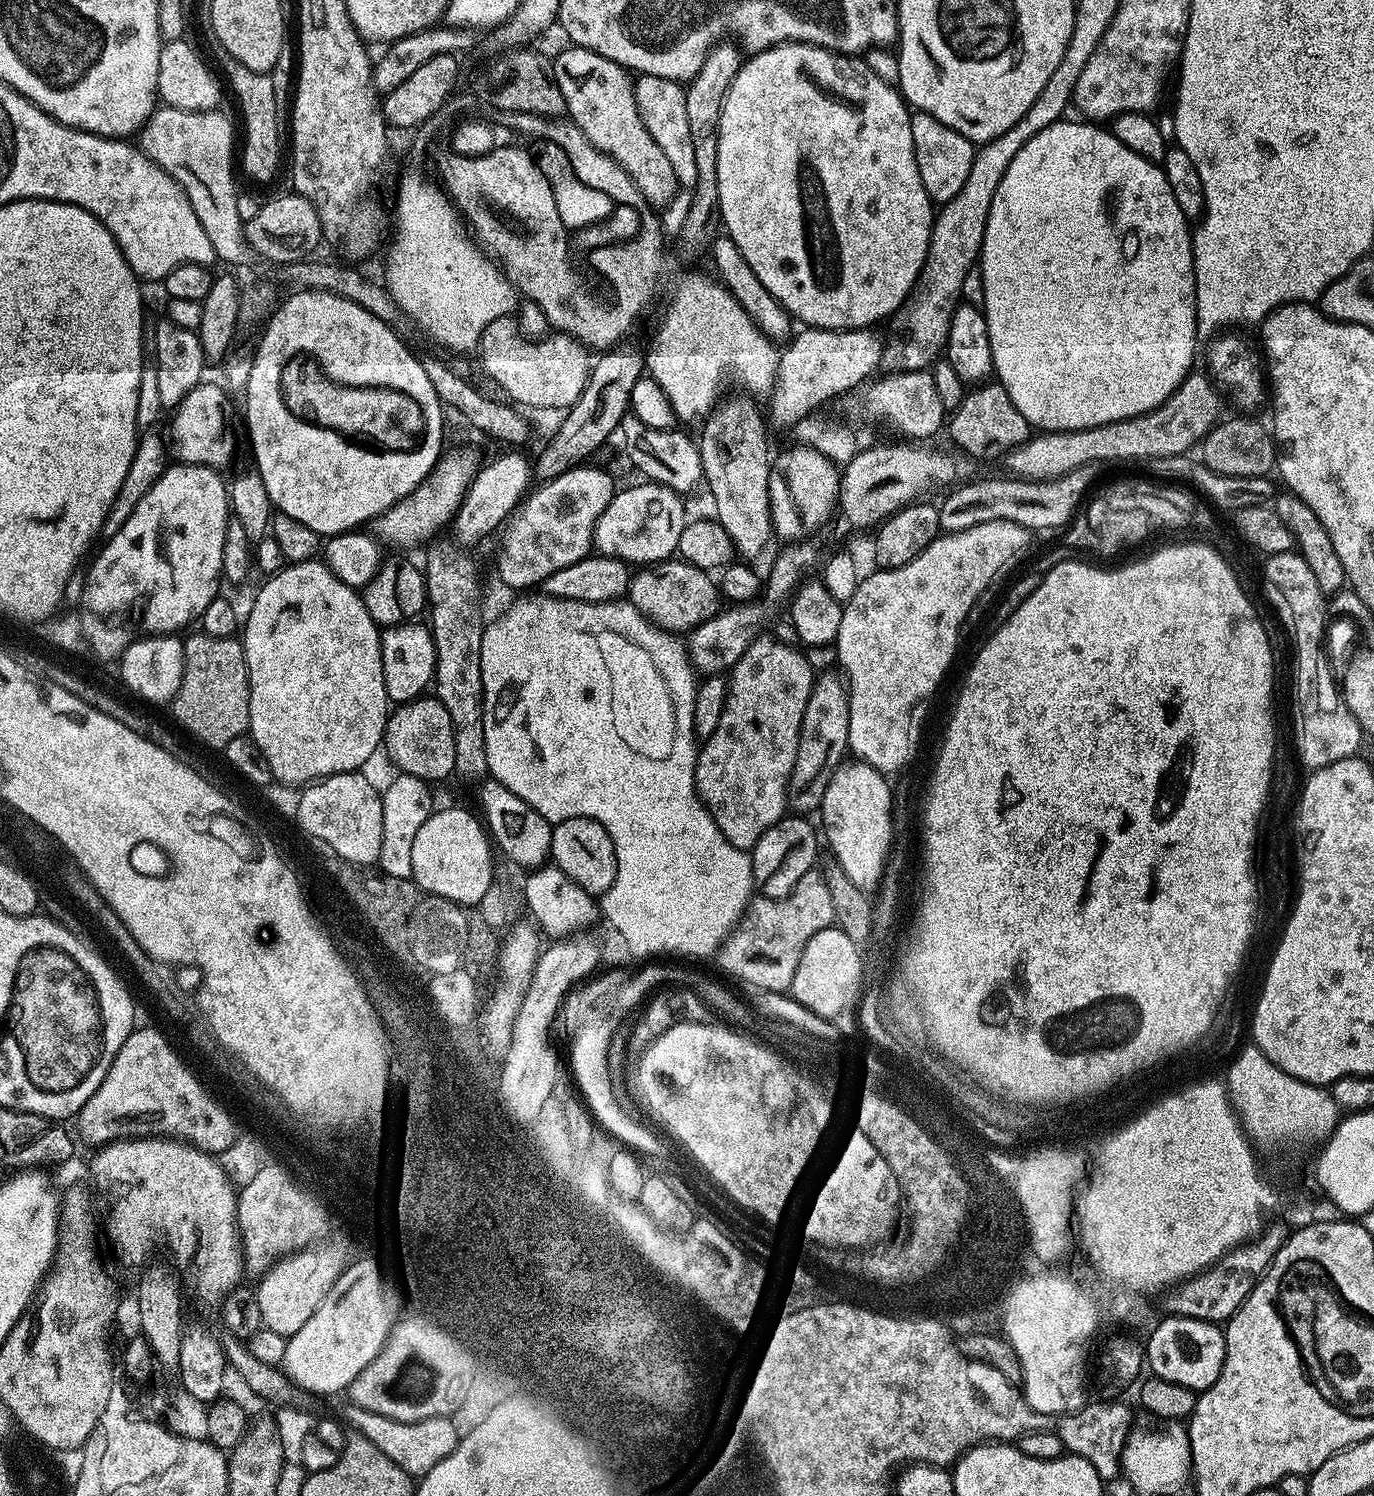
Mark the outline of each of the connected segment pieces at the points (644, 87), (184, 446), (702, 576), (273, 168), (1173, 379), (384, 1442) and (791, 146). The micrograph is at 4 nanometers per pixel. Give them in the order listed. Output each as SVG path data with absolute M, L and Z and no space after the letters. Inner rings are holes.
M640 76L635 81L636 105L640 111L646 130L650 130L650 138L658 142L662 154L670 162L674 170L674 178L681 189L695 189L698 178L698 165L694 158L694 138L690 138L690 117L686 114L686 94L684 88L675 80L658 78L657 76Z
M201 382L194 386L194 390L190 390L186 398L176 405L171 413L172 425L166 435L166 447L175 463L201 464L207 468L224 470L236 452L236 432L228 417L232 404L228 401L229 393L223 387L220 389L218 385L208 383Z
M680 558L661 560L658 564L640 566L631 573L626 599L653 623L669 630L691 630L718 611L718 584L701 568L687 564Z
M221 51L220 64L244 115L244 172L252 180L272 180L280 168L280 108L276 105L276 84L266 72L246 70L229 54Z
M1061 118L1046 130L1036 132L1018 154L1014 162L1006 166L998 190L994 190L994 202L986 222L986 234L980 247L978 267L982 274L985 304L982 309L990 338L990 354L995 379L1010 394L1010 402L1018 406L1018 414L1026 418L1033 429L1046 432L1077 432L1154 410L1193 371L1192 359L1196 356L1196 283L1194 282L1194 258L1192 257L1192 234L1189 217L1178 206L1166 182L1163 167L1151 164L1146 158L1134 154L1130 146L1122 146L1107 127L1079 119Z
M349 1403L343 1419L349 1429L355 1430L359 1435L365 1436L390 1462L394 1462L400 1469L413 1478L422 1478L442 1458L446 1458L455 1449L457 1442L454 1440L454 1426L451 1419L446 1416L438 1418L426 1418L418 1422L398 1422L394 1418L386 1418L382 1414L374 1414L370 1410L360 1408L358 1405ZM348 1419L348 1420L347 1420ZM352 1427L352 1428L351 1428Z
M799 42L775 44L772 48L767 48L765 52L749 55L741 63L734 82L730 82L730 90L726 94L722 114L720 115L720 129L716 131L716 137L718 138L718 216L719 219L720 216L724 219L723 231L734 242L734 246L738 246L738 250L742 250L742 258L746 258L746 262L750 262L750 270L754 270L754 274L758 274L762 286L766 286L766 290L770 290L772 297L788 313L789 317L796 319L797 316L802 322L801 325L810 328L835 328L837 330L847 330L849 328L871 329L876 326L872 324L886 319L887 316L894 315L900 307L901 311L905 307L906 301L913 295L920 278L920 272L924 269L924 263L928 257L928 247L932 237L934 205L932 199L926 194L926 186L922 186L922 174L918 174L918 162L914 158L914 134L910 134L912 118L913 113L910 111L904 97L900 95L893 85L882 82L882 78L878 78L878 74L874 74L874 70L870 70L870 66L866 66L863 58L857 58L855 55L843 52L832 52L829 48L819 48L817 44L802 44Z

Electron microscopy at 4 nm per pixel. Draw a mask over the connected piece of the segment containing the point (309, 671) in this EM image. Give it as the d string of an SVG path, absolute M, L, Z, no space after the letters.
M317 558L288 564L278 572L273 572L268 580L256 592L252 600L252 609L242 620L242 643L244 657L248 667L248 685L250 686L250 718L248 732L260 751L260 757L266 758L272 771L273 781L281 784L307 786L326 776L337 776L343 772L355 772L363 769L363 764L381 747L384 728L390 715L390 701L386 694L386 682L382 678L382 650L380 649L381 629L372 621L364 605L363 595L357 589L346 586L335 576L323 559Z

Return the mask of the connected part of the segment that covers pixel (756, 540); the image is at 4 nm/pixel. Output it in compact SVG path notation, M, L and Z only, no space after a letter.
M738 400L726 407L724 407L723 409L723 406L720 408L720 409L717 409L704 423L703 423L703 426L704 429L701 430L700 432L700 436L698 435L698 447L700 449L700 457L702 458L702 470L704 471L704 479L703 479L703 483L706 485L706 488L707 488L707 484L708 484L708 492L710 495L712 495L712 504L714 507L716 507L716 513L714 513L714 516L715 516L715 519L717 521L720 522L721 526L725 528L726 530L726 534L729 535L729 538L732 540L732 547L734 549L734 552L735 552L735 555L737 557L739 557L739 559L741 561L744 561L744 562L756 562L756 561L752 561L752 560L756 560L759 558L760 555L763 554L764 551L767 550L768 548L768 543L771 542L771 540L774 540L774 531L773 531L773 527L772 527L772 518L771 518L771 504L770 504L770 490L768 489L768 479L770 478L770 474L771 474L771 468L772 468L772 465L770 463L770 456L768 458L768 428L769 428L769 425L766 423L766 420L765 420L765 424L764 425L764 420L762 417L760 417L760 414L759 412L746 400Z

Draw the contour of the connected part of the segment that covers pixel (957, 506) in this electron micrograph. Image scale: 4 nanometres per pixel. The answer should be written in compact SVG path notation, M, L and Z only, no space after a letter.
M1086 463L1085 466L1072 470L1070 474L1049 481L1028 481L1019 478L990 478L978 480L964 486L955 487L954 491L939 505L941 531L961 532L970 526L982 522L1008 521L1022 525L1029 532L1062 527L1074 514L1084 492L1095 480L1099 464Z

